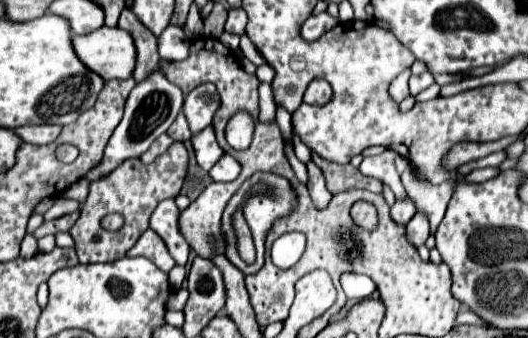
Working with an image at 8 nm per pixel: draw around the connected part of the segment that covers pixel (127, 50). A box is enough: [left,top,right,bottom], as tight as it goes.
[73,27,137,81]

